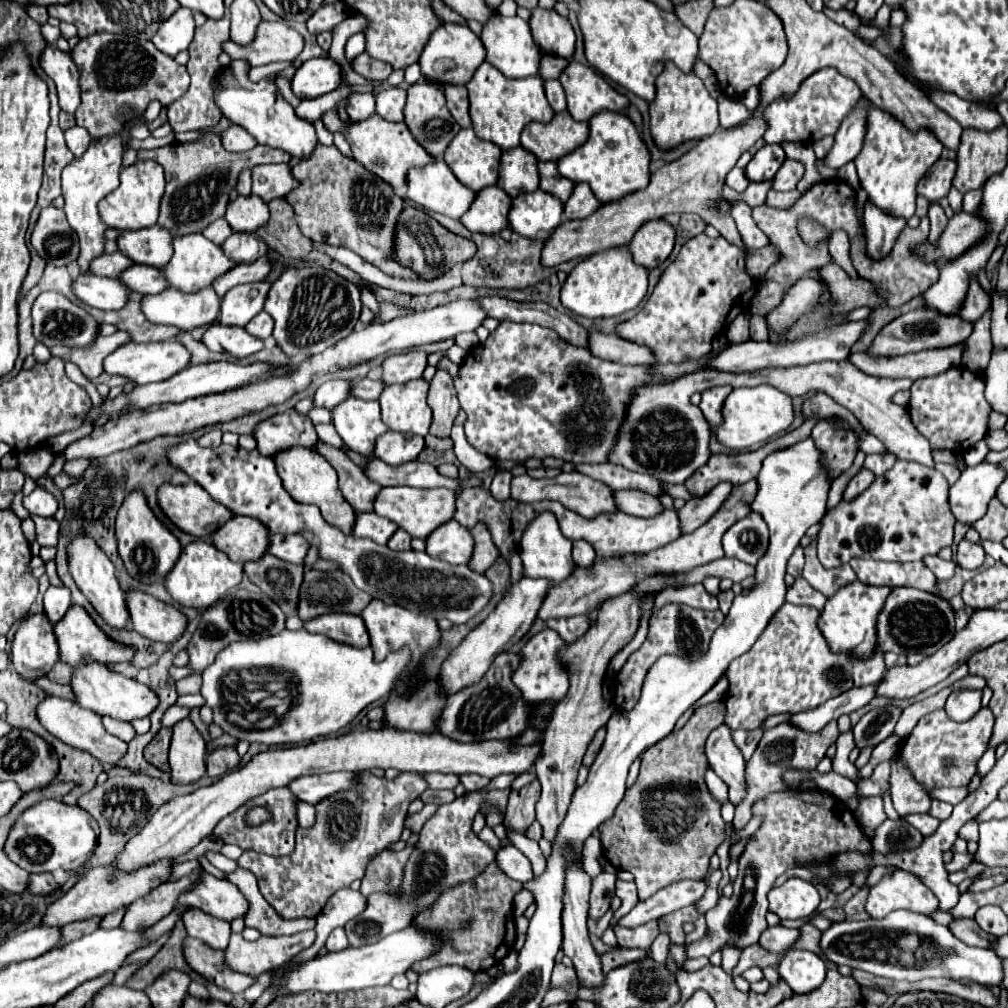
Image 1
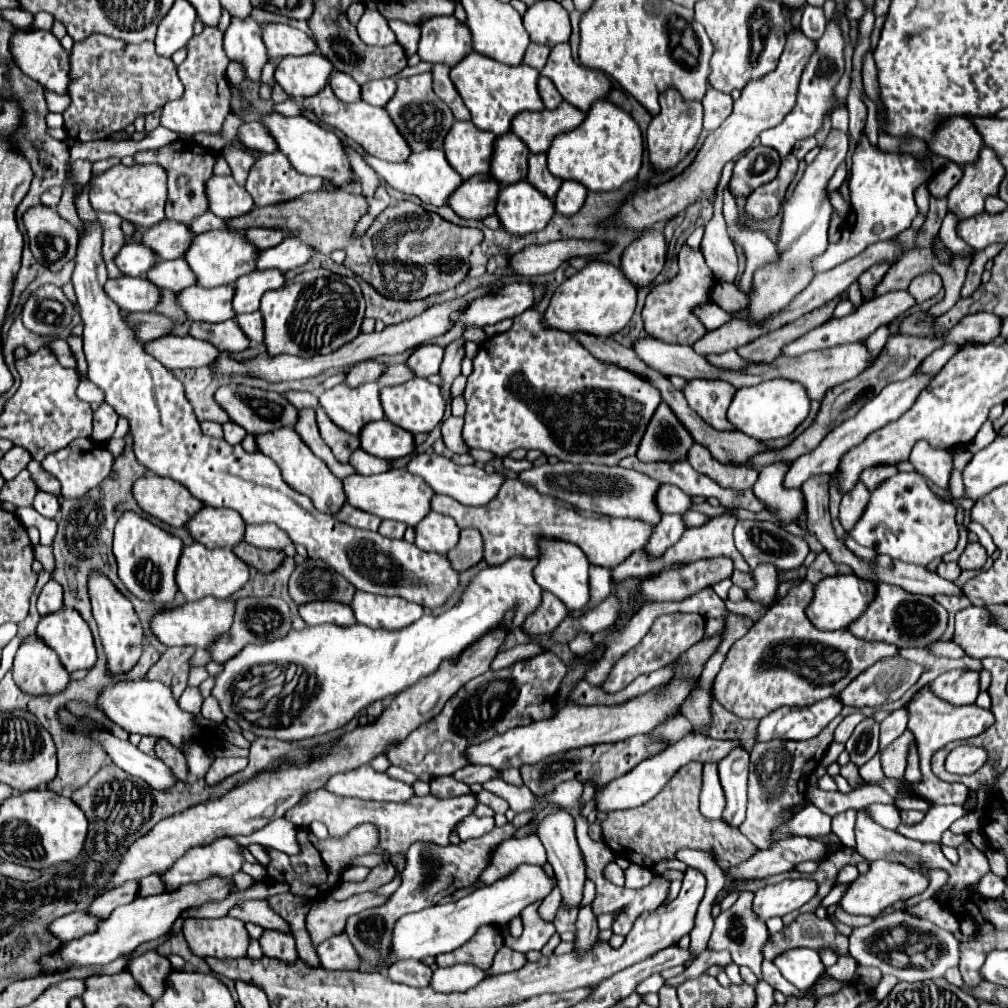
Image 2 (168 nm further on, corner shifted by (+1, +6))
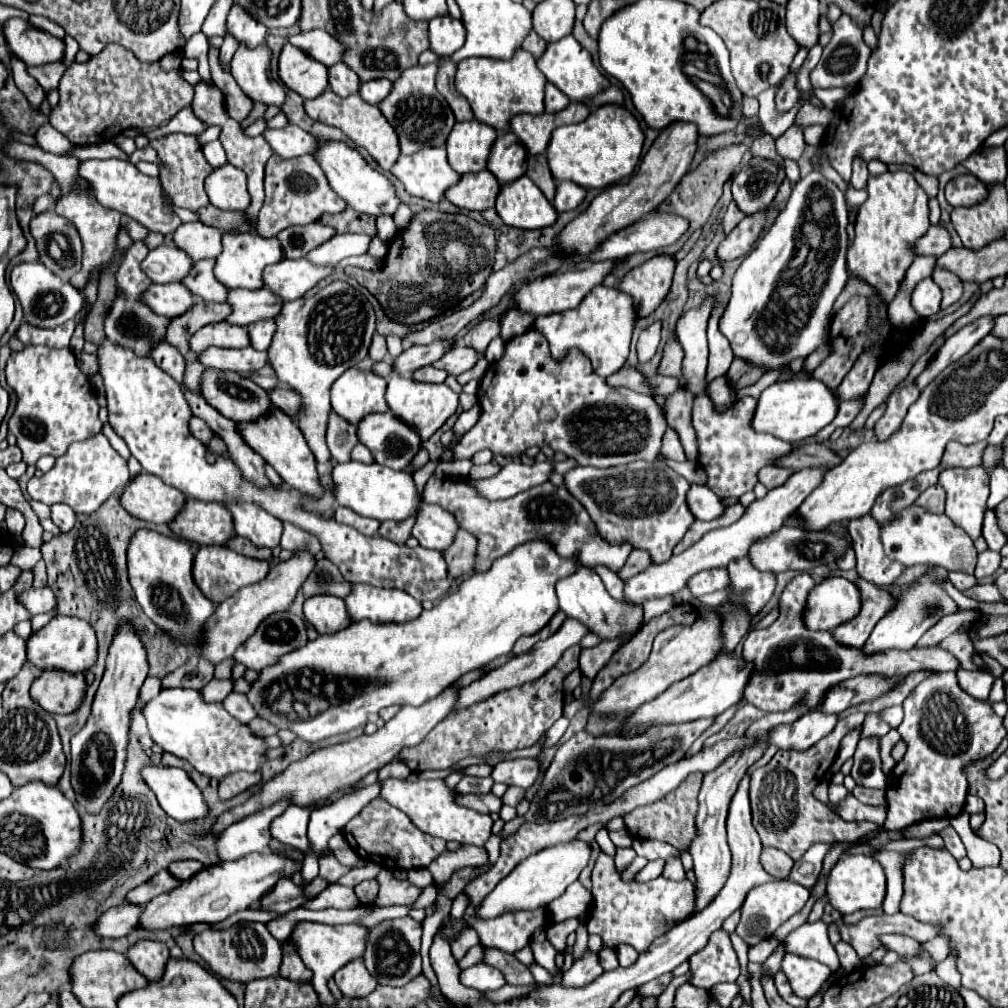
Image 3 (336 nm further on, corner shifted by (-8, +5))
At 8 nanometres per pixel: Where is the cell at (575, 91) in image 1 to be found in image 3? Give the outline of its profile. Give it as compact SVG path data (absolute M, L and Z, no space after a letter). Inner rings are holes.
M567 35L555 43L547 43L543 55L537 59L537 69L545 75L549 83L553 83L557 89L561 89L571 101L583 101L591 95L597 95L599 91L609 87L607 77L595 67L589 51L585 51L573 35Z

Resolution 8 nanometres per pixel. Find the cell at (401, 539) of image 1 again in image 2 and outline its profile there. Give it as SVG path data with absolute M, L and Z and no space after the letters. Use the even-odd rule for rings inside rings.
M384 520L382 526L378 528L378 532L382 536L386 536L386 538L398 538L398 540L404 538L404 530L406 530L406 524L394 522L394 520Z

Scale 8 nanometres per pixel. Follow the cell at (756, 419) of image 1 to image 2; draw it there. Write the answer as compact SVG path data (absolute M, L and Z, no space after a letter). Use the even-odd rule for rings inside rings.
M776 378L756 386L738 388L728 408L728 420L736 430L756 440L772 440L792 434L796 426L808 416L808 412L810 412L810 398L806 394L806 388L800 382Z

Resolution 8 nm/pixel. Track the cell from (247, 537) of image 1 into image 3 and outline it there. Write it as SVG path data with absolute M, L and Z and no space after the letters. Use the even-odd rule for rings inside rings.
M191 497L169 523L169 529L197 545L225 545L233 535L231 515L221 503L203 503Z

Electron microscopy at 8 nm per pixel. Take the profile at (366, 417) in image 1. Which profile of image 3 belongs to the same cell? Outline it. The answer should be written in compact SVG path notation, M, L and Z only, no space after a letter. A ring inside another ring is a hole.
M349 369L331 387L331 407L349 423L357 425L369 413L389 411L385 401L387 381L371 371Z

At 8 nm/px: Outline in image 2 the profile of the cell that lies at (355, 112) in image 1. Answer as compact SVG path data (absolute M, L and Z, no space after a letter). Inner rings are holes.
M332 72L332 76L330 76L330 86L332 86L334 94L336 94L342 102L360 102L360 100L362 100L362 88L360 88L360 84L354 82L348 74Z

